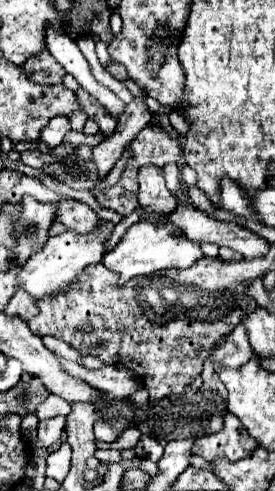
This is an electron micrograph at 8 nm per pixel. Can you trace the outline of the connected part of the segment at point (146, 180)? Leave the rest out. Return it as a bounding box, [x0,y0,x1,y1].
[139,166,179,222]

